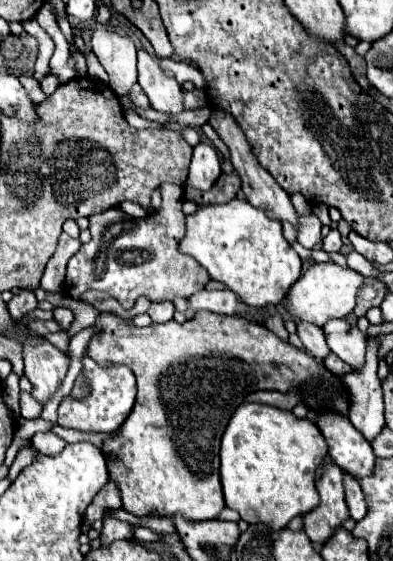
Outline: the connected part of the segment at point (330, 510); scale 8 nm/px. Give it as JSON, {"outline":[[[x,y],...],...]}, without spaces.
{"outline":[[[330,459],[322,463],[322,477],[316,483],[320,505],[304,515],[304,531],[312,543],[326,543],[326,539],[346,521],[348,505],[344,499],[344,473]]]}

